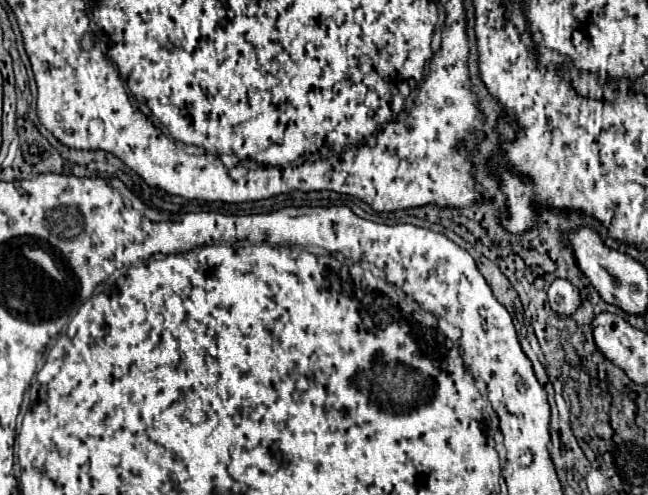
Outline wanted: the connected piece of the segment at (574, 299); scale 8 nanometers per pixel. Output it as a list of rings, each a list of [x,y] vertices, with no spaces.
[[[556,279],[548,289],[548,301],[558,315],[572,315],[580,307],[580,293],[570,281]]]

